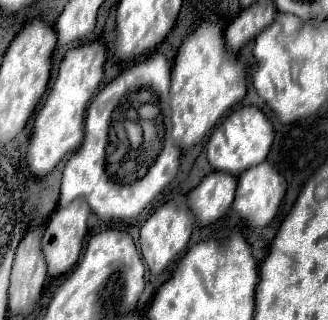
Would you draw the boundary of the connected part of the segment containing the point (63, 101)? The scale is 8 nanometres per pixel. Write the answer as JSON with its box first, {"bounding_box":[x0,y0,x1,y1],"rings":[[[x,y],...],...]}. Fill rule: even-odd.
{"bounding_box":[28,43,106,177],"rings":[[[86,43],[68,49],[60,63],[58,79],[52,85],[42,109],[38,111],[34,119],[34,129],[28,145],[28,169],[36,177],[46,177],[62,157],[76,151],[84,139],[84,113],[88,109],[88,103],[98,93],[100,81],[104,77],[104,61],[106,61],[106,49],[102,43]]]}

